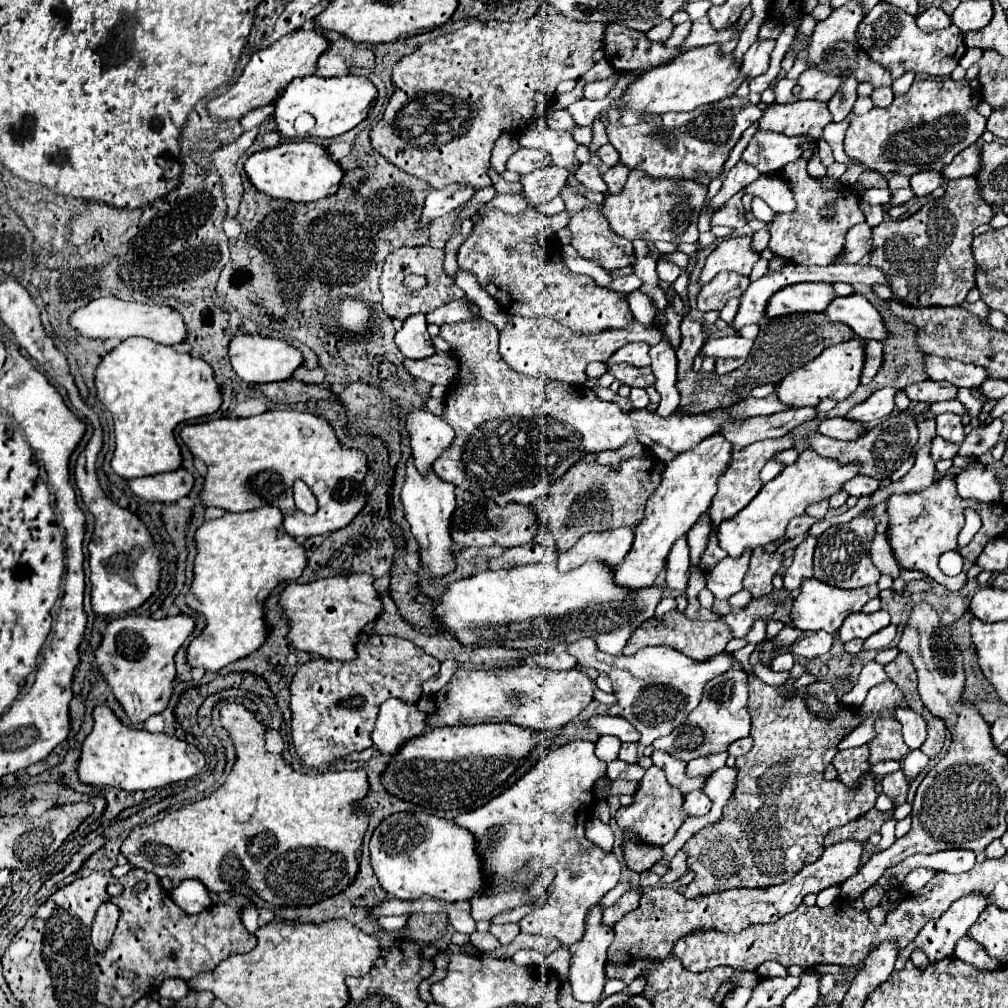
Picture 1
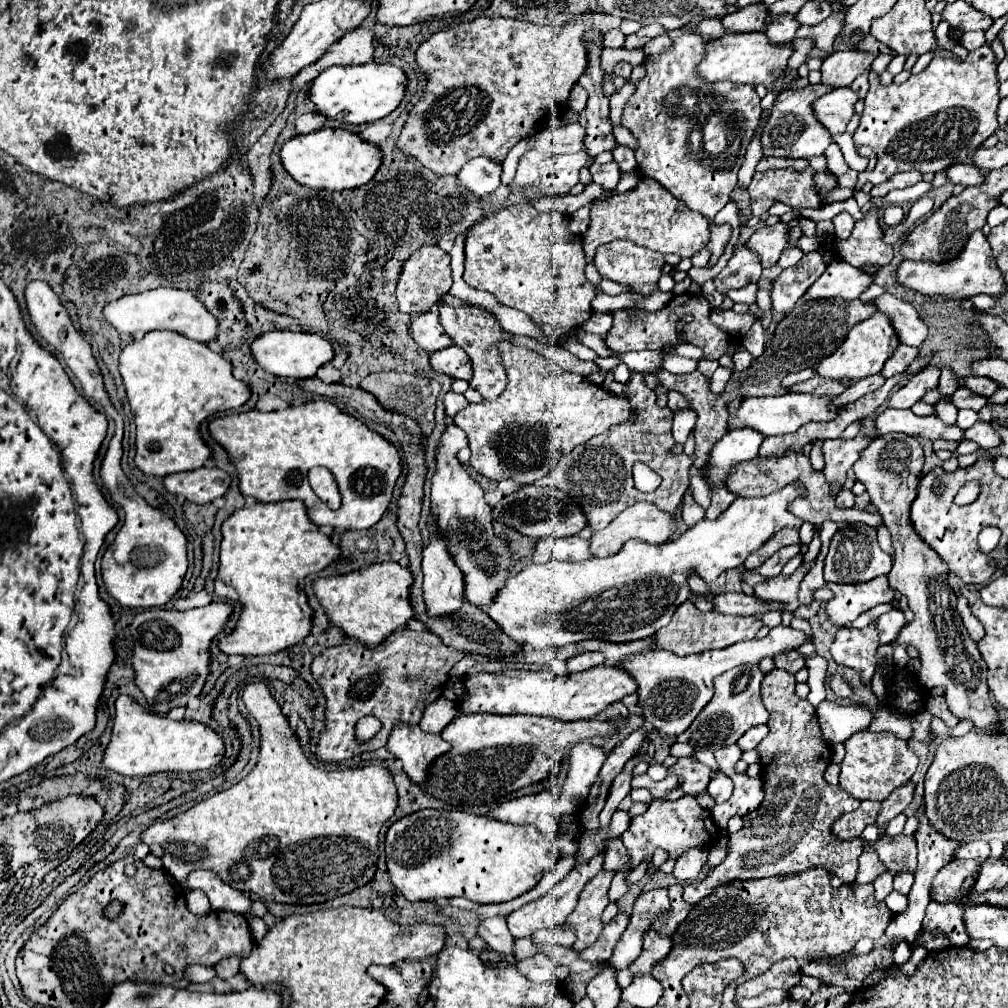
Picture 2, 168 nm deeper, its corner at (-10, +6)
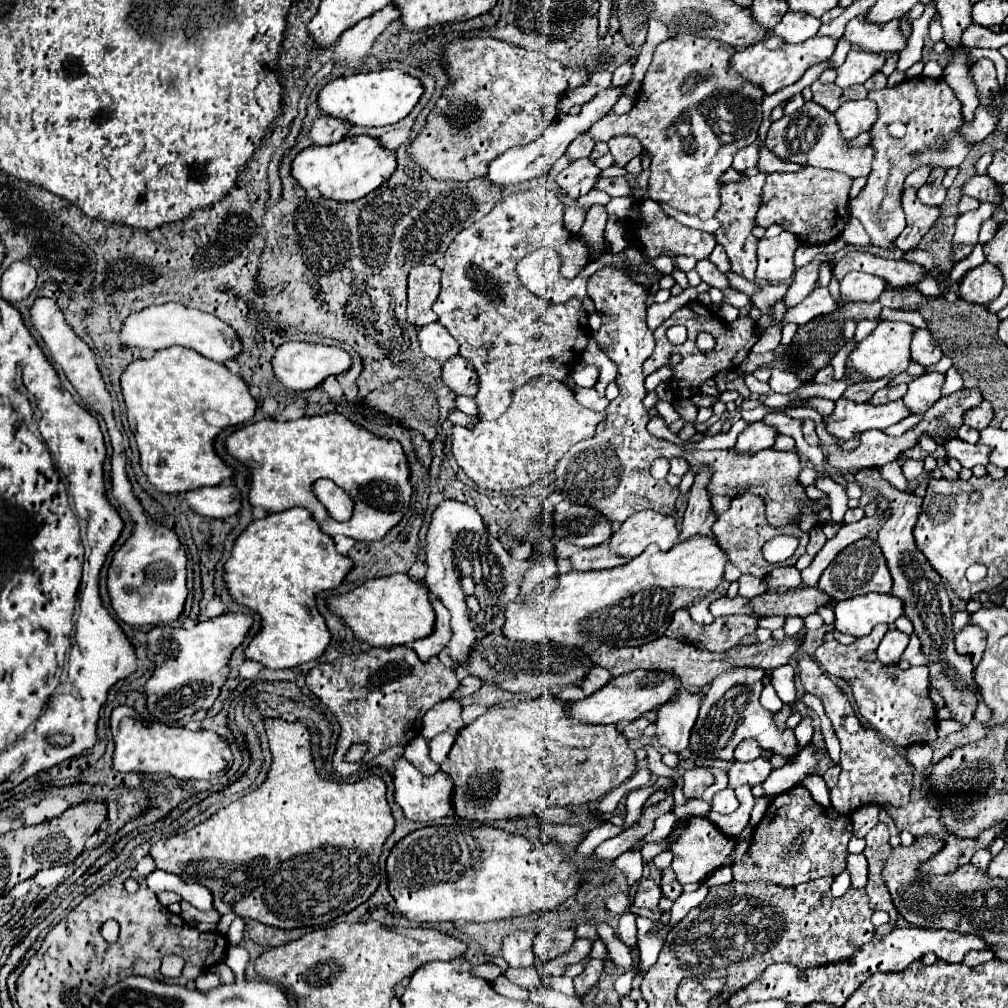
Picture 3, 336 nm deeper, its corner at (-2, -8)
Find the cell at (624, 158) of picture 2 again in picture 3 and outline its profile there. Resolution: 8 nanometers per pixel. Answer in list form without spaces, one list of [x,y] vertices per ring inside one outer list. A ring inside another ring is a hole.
[[[617,136],[609,140],[609,152],[615,160],[615,166],[625,168],[625,164],[635,156],[641,154],[643,148],[639,146],[639,142],[635,142],[635,138],[627,138],[627,136]]]

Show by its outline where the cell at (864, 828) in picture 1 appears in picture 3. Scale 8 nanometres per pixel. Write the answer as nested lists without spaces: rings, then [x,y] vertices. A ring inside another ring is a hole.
[[[861,806],[859,810],[855,810],[855,814],[851,814],[851,822],[853,822],[853,836],[855,838],[865,838],[865,834],[879,822],[879,806]]]

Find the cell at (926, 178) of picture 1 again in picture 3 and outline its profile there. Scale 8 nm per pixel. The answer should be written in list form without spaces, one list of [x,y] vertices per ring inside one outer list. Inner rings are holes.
[[[971,176],[963,188],[961,194],[965,196],[973,196],[979,202],[1001,202],[999,194],[995,194],[995,182],[987,176]]]

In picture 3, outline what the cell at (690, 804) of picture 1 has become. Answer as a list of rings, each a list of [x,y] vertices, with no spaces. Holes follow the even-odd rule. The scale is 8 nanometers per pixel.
[[[731,788],[717,792],[711,800],[711,810],[719,812],[719,814],[731,814],[737,810],[737,806],[739,806],[739,800]]]

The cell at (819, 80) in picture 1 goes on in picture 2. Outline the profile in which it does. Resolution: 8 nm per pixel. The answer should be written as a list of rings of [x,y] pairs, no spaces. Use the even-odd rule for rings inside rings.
[[[843,50],[843,52],[835,52],[829,58],[823,60],[823,84],[831,84],[831,86],[851,86],[851,82],[863,74],[865,70],[869,70],[871,62],[877,56],[871,52],[859,52],[859,50]]]

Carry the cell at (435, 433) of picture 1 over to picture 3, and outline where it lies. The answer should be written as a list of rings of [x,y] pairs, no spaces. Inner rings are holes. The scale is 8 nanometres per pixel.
[[[443,500],[431,516],[425,542],[427,556],[427,588],[431,594],[441,598],[441,602],[451,612],[453,638],[449,642],[451,658],[455,664],[467,660],[467,654],[475,638],[483,638],[489,632],[499,632],[505,622],[505,608],[509,602],[517,600],[519,586],[529,570],[531,562],[515,560],[497,538],[487,536],[487,526],[481,514],[459,500]],[[465,578],[471,580],[471,590],[463,590]]]

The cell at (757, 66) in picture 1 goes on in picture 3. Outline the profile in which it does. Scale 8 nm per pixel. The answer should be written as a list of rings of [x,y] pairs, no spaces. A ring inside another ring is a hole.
[[[787,12],[773,28],[773,36],[779,36],[787,44],[797,44],[815,36],[819,26],[821,22],[807,12]]]

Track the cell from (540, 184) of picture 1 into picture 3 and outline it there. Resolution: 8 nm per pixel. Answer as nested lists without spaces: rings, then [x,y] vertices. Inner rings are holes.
[[[579,158],[571,162],[565,170],[561,170],[555,176],[555,182],[557,182],[557,188],[561,188],[569,198],[575,200],[593,188],[599,172],[601,170],[593,166],[591,158]]]

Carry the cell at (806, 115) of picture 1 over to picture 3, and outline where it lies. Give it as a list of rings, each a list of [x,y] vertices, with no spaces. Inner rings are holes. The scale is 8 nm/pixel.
[[[851,100],[839,106],[833,116],[839,126],[839,136],[853,138],[859,132],[867,132],[871,122],[875,122],[875,104],[871,100]]]

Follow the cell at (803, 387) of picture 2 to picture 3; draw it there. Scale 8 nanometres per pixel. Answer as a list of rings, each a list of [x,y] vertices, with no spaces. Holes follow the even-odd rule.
[[[883,378],[883,380],[867,380],[867,382],[857,382],[857,384],[849,384],[847,390],[843,392],[843,398],[847,400],[853,400],[853,402],[867,402],[867,398],[881,390],[883,386],[887,386],[889,378]]]

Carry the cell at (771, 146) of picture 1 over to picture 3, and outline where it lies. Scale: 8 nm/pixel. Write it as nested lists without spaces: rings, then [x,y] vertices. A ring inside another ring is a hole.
[[[813,100],[805,102],[797,112],[783,116],[781,120],[775,120],[767,132],[765,144],[775,156],[785,158],[789,162],[837,170],[851,178],[869,176],[869,166],[873,158],[873,150],[869,146],[847,148],[845,140],[839,138],[839,128],[835,126],[835,118],[831,118],[831,114]]]

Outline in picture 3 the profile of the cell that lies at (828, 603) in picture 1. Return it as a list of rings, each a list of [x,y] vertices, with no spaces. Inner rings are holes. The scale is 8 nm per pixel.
[[[863,594],[835,604],[835,630],[855,638],[865,636],[875,624],[893,624],[903,614],[903,602],[891,594]]]

